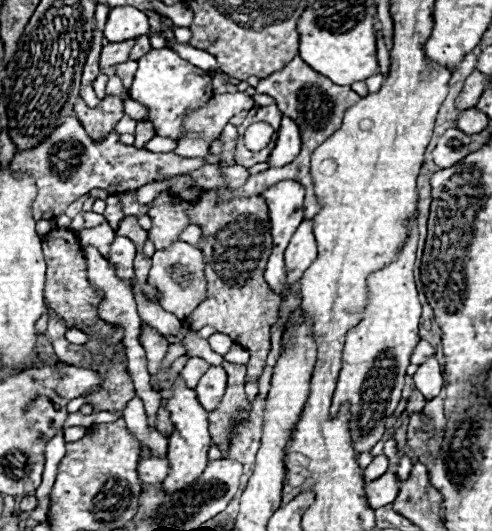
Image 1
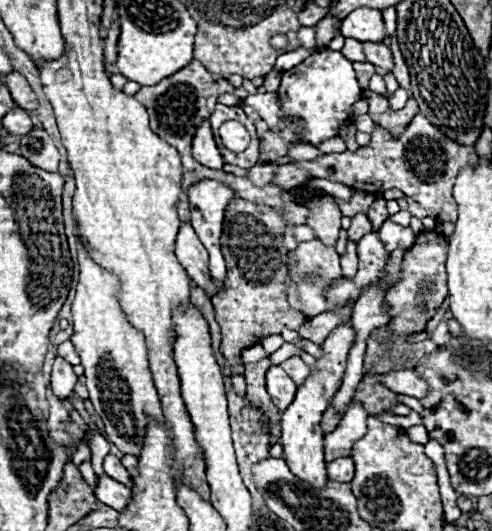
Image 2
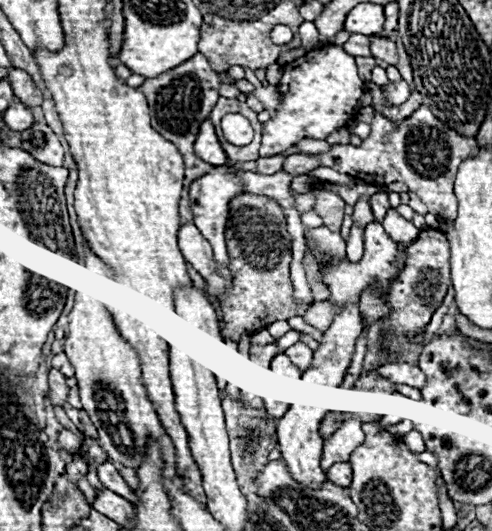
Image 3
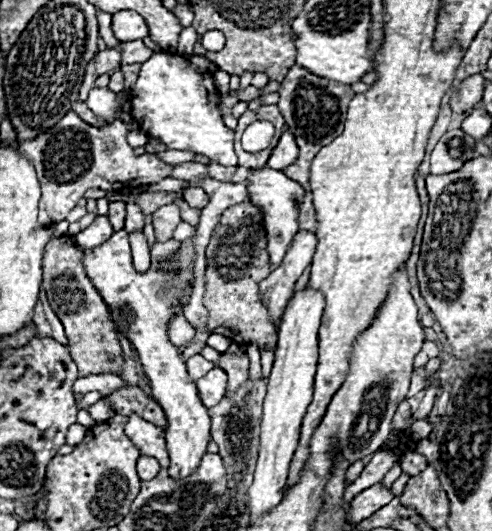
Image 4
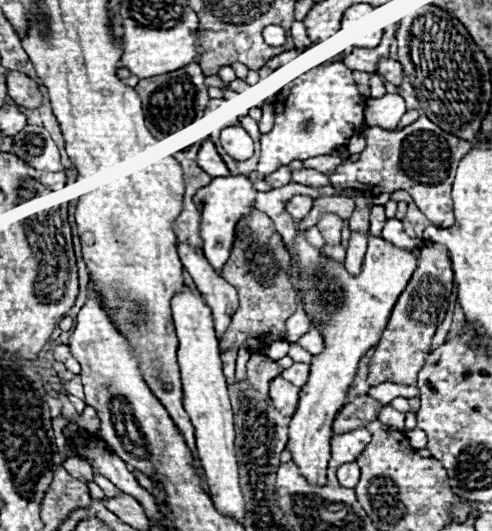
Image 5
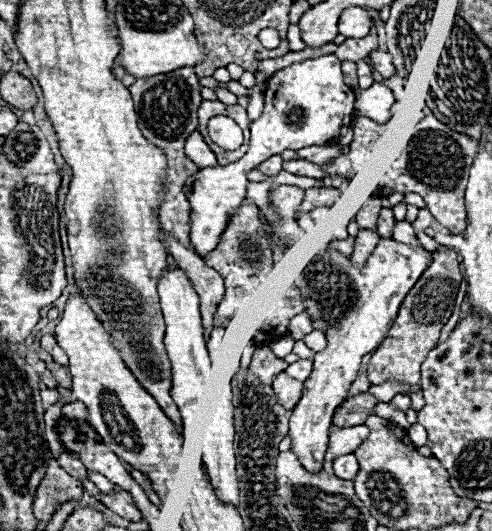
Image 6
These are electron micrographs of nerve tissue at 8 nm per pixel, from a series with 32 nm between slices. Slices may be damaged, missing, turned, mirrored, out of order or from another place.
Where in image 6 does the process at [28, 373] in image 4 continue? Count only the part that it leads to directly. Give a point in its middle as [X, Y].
[476, 410]

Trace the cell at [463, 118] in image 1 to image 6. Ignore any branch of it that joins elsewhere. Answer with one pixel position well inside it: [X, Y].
[0, 119]

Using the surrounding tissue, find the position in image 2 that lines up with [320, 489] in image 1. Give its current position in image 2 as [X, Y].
[171, 489]

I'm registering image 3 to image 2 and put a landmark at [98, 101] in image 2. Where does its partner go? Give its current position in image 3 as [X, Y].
[100, 95]

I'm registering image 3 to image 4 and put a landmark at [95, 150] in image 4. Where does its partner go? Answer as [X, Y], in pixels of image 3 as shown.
[399, 143]

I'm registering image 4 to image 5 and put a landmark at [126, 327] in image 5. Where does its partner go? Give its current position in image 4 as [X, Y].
[368, 321]

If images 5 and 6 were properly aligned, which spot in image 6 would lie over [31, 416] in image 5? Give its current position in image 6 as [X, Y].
[22, 409]

